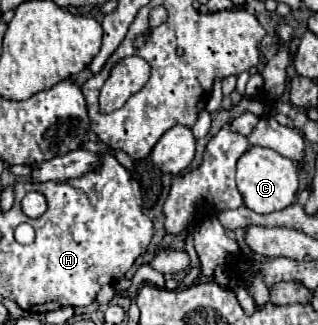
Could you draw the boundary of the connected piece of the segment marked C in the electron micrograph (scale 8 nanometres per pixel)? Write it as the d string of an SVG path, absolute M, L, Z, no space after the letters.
M255 146L247 150L237 162L237 188L243 196L243 204L255 212L277 212L297 202L299 172L293 160L283 158L271 148Z

